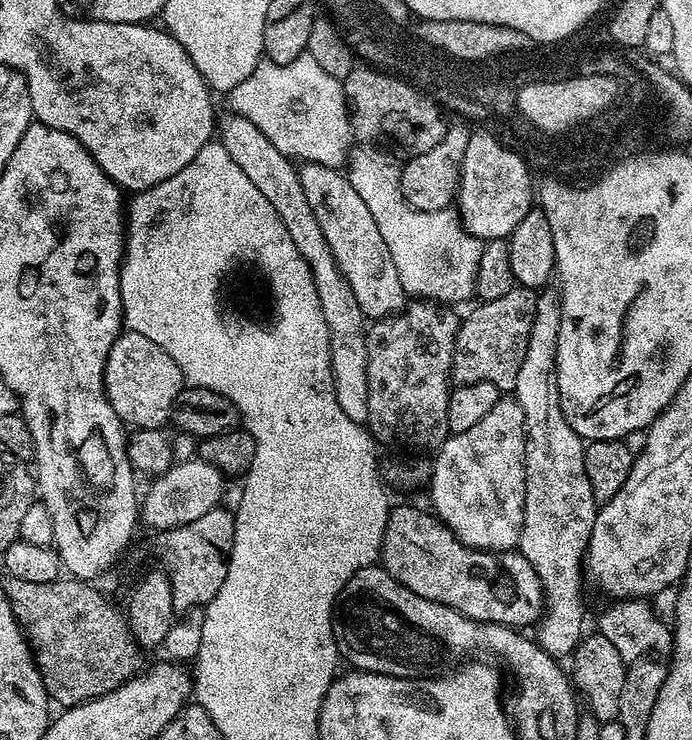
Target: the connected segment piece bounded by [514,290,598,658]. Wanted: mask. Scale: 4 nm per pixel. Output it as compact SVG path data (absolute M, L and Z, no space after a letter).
M541 291L536 297L530 342L526 342L526 358L522 358L514 393L518 406L522 406L526 433L526 506L518 550L534 566L544 587L546 611L538 621L538 643L551 656L564 658L580 643L585 631L584 553L588 551L598 505L590 490L590 478L586 478L585 441L566 422L566 414L562 414L556 377L562 310L559 295L548 291Z

